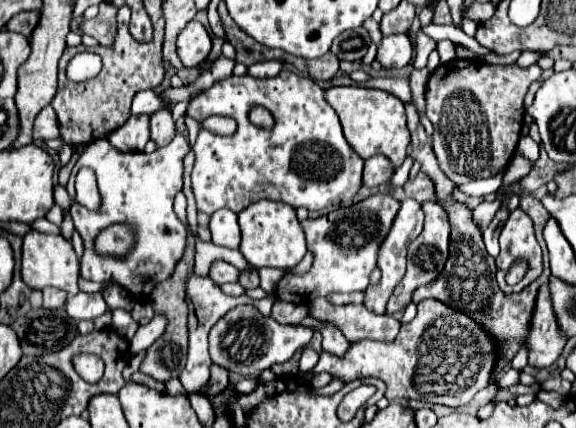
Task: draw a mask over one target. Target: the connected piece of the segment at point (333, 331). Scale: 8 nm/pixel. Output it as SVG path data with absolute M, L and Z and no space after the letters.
M306 316L299 324L314 329L318 328L321 336L323 336L323 350L327 350L327 352L343 356L345 350L349 347L349 340L343 336L343 332L337 326L331 326L327 322L320 322L310 316Z

